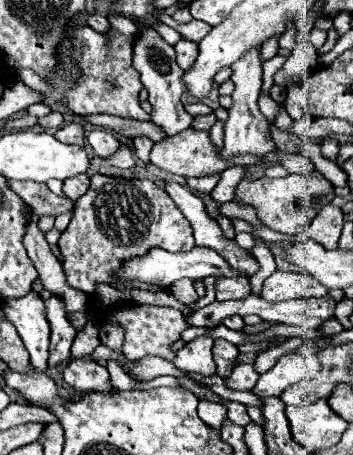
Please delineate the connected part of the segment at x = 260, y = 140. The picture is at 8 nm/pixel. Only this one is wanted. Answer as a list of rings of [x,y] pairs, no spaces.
[[[258,46],[256,50],[248,50],[248,54],[244,54],[244,58],[240,58],[238,62],[234,62],[232,68],[232,76],[230,80],[236,84],[236,90],[232,94],[232,108],[228,110],[228,122],[224,124],[224,148],[220,152],[220,158],[224,160],[232,160],[232,156],[240,156],[240,154],[268,154],[274,148],[274,142],[270,138],[270,130],[268,130],[268,120],[262,116],[262,112],[258,110],[258,94],[262,88],[262,46]]]

